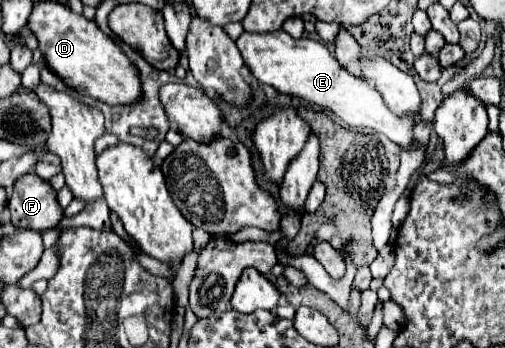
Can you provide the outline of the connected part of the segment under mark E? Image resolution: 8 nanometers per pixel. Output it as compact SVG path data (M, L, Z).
M285 31L275 33L243 33L237 39L237 47L243 55L243 61L251 75L261 85L271 85L277 91L319 105L331 113L335 113L347 125L371 127L391 141L399 143L403 149L411 147L413 125L411 117L393 115L379 91L373 89L365 79L351 75L347 69L339 65L339 61L331 55L329 47L315 39L293 39Z

